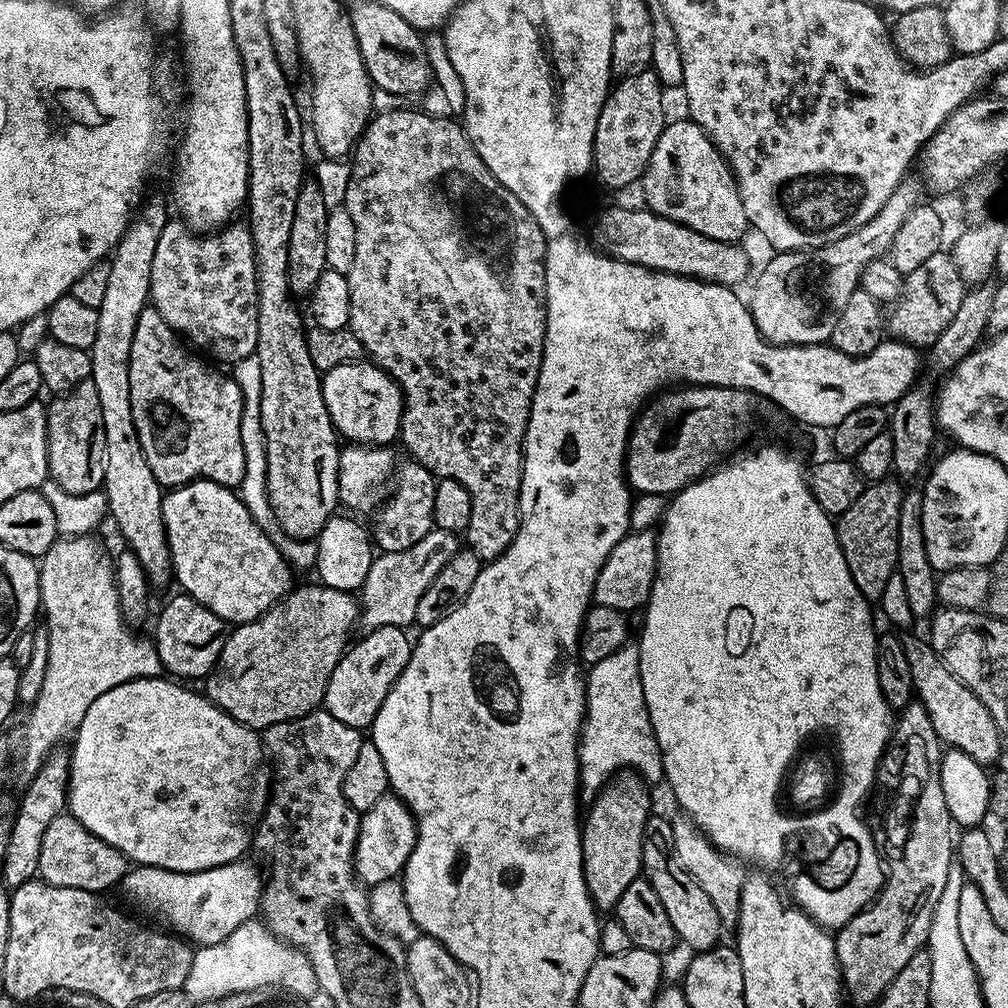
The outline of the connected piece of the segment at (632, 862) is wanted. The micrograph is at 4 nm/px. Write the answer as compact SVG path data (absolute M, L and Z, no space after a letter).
M621 770L595 793L592 809L587 809L586 819L582 824L580 837L582 838L582 858L584 859L584 877L586 890L590 894L592 903L601 913L611 913L615 909L618 898L622 898L626 886L630 882L641 879L644 863L642 862L642 834L646 830L648 817L653 815L652 796L648 793L649 785L639 772Z

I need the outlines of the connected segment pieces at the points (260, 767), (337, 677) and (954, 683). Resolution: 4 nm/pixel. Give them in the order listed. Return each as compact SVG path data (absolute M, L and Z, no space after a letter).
M172 678L128 680L125 684L114 686L114 690L106 690L102 698L94 698L90 710L86 710L80 727L76 729L74 739L71 741L73 744L72 748L70 747L68 766L67 811L75 820L82 822L82 826L86 826L90 834L102 838L102 842L117 848L136 866L165 868L175 872L197 872L239 860L245 855L248 843L251 840L253 843L254 829L259 825L260 817L264 814L264 806L268 803L270 768L266 763L266 753L257 729L240 724L225 714L221 708L216 707L207 695L199 691L191 692L188 688L191 687Z
M398 626L365 631L364 637L356 645L353 643L334 666L326 686L323 711L334 714L334 718L338 718L338 722L346 722L346 726L371 729L378 710L382 710L382 702L386 702L386 694L390 694L394 682L398 682L402 670L406 670L410 662L414 644L411 639L408 641L408 634Z
M904 630L899 633L900 645L906 654L906 662L910 662L915 699L926 706L926 714L930 714L930 722L934 722L938 738L948 748L970 754L974 762L985 766L995 765L1002 751L1002 737L994 718L990 718L990 710L986 710L980 699L946 667L931 643L912 632Z

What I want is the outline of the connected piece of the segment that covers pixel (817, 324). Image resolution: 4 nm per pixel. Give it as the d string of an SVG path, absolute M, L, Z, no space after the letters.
M905 178L894 190L894 194L890 194L890 198L886 198L886 206L882 206L882 210L878 210L878 214L874 214L874 218L870 218L870 222L866 222L866 226L862 226L854 234L850 234L846 238L842 238L838 242L828 244L825 248L813 248L802 252L776 252L764 264L764 269L760 272L760 277L756 280L756 285L752 288L752 300L750 296L750 307L752 317L758 326L758 330L763 334L764 339L769 344L793 344L794 346L806 346L807 344L827 344L831 341L834 334L834 325L838 323L838 314L842 314L843 308L846 306L846 301L850 299L850 294L854 294L860 288L860 275L868 263L872 260L881 259L891 249L894 242L894 234L898 234L898 230L902 230L902 222L906 222L906 218L910 218L910 214L916 209L917 204L921 203L922 184L919 179L911 180Z

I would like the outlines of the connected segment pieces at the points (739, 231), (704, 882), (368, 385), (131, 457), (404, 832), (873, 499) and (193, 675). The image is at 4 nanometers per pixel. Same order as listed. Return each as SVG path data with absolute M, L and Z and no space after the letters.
M690 118L665 123L662 134L654 146L654 154L650 154L650 162L642 177L644 184L644 200L646 208L666 219L685 224L690 230L704 234L706 238L717 239L718 242L735 244L743 241L744 231L750 225L746 218L746 210L742 206L740 187L732 175L732 168L723 154L712 145L712 140Z
M676 814L671 817L671 821L674 830L674 854L678 854L678 862L686 866L690 878L694 878L694 882L698 882L698 886L702 886L702 891L709 896L710 902L714 902L714 910L718 910L721 925L728 930L735 929L736 919L740 917L742 886L746 879L745 865L737 857L714 847L708 841L708 835L689 816Z
M357 362L334 366L323 373L320 385L326 402L326 410L345 441L369 446L388 446L400 435L400 423L404 413L404 396L399 384L395 384L381 368L371 362Z
M149 195L139 205L132 217L132 223L110 257L110 283L98 314L98 335L94 337L94 346L90 350L92 357L91 379L94 390L98 390L98 402L102 405L102 430L104 431L104 482L102 491L108 500L110 520L116 523L120 536L125 540L127 551L138 558L149 585L164 584L173 579L172 555L168 549L168 535L162 518L164 492L162 485L154 478L146 454L142 454L142 442L138 442L138 430L134 426L134 410L130 406L130 346L134 346L134 330L138 330L138 318L144 308L150 304L150 269L154 263L154 250L158 250L158 238L168 224L170 213L160 196Z
M395 794L378 798L378 802L374 802L374 806L360 817L360 833L356 839L356 851L352 854L356 879L365 886L397 879L403 873L415 845L416 819L410 809Z
M896 478L873 480L835 521L836 537L842 546L850 578L869 602L879 601L883 587L898 562L898 514L902 510L904 488Z
M179 595L172 596L165 602L164 609L156 620L154 643L161 669L169 677L179 678L184 682L199 681L207 677L222 654L226 625L222 618L218 618L218 614L214 614L214 610L206 610L206 606L202 606L190 595Z

